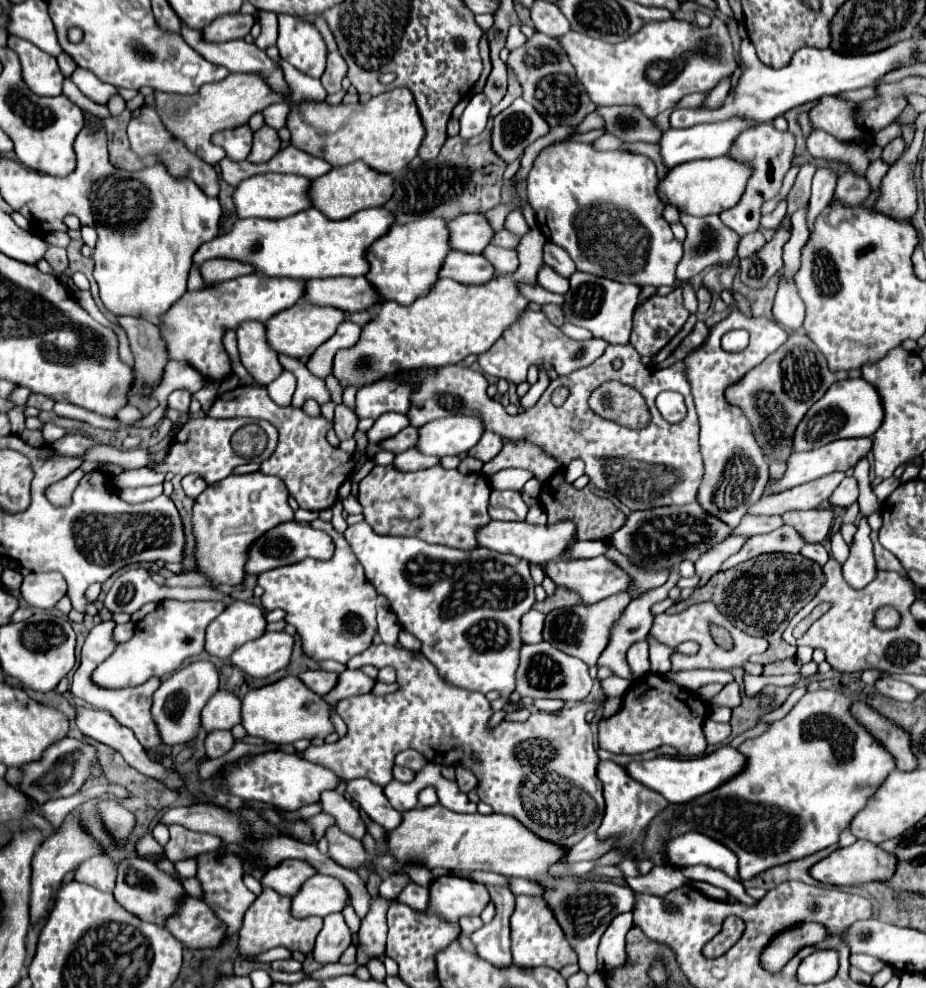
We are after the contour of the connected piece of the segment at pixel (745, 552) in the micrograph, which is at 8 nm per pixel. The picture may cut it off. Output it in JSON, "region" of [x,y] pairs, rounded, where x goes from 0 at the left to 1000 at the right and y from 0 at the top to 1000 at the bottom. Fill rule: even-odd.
{"region":[[[843,532],[830,540],[824,540],[824,543],[811,543],[802,555],[787,563],[779,577],[787,577],[809,565],[817,565],[820,561],[830,561],[830,559],[854,559],[854,561],[861,561],[865,555],[867,555],[867,547],[863,547],[863,540],[854,534],[854,532]]]}

